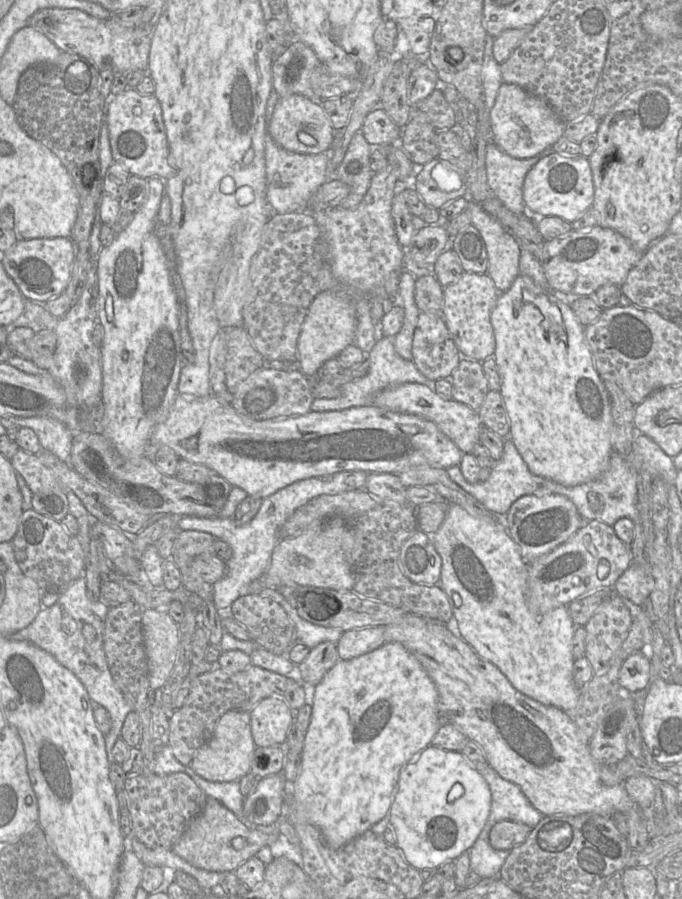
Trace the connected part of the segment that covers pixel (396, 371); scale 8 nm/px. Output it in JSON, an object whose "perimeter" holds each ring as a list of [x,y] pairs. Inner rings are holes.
{"perimeter":[[[383,336],[377,340],[374,347],[366,354],[369,361],[369,371],[367,375],[360,379],[339,387],[341,394],[337,398],[315,398],[310,410],[313,412],[338,411],[353,407],[372,405],[374,397],[381,391],[408,382],[434,386],[435,381],[427,379],[415,366],[413,361],[406,360],[399,356],[393,344],[393,338]]]}

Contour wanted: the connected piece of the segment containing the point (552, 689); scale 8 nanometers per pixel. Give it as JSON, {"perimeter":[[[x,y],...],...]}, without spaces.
{"perimeter":[[[449,503],[445,518],[431,536],[441,558],[439,586],[446,594],[456,620],[460,638],[483,659],[494,664],[522,694],[541,704],[572,711],[580,696],[574,681],[571,643],[576,629],[566,606],[536,617],[528,608],[528,563],[521,557],[517,544],[507,529],[492,517],[476,517],[461,506]]]}

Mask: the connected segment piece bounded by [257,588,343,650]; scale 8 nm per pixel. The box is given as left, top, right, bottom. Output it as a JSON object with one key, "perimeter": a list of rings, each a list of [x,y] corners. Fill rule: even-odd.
{"perimeter":[[[263,588],[257,593],[262,597],[271,598],[283,607],[294,625],[297,640],[308,646],[310,650],[322,642],[337,644],[339,641],[342,630],[315,625],[302,619],[277,589]]]}

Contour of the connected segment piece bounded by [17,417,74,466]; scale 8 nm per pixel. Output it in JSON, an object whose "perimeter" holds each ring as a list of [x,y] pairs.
{"perimeter":[[[18,417],[19,427],[31,428],[42,448],[72,466],[72,433],[62,422],[50,417]]]}

